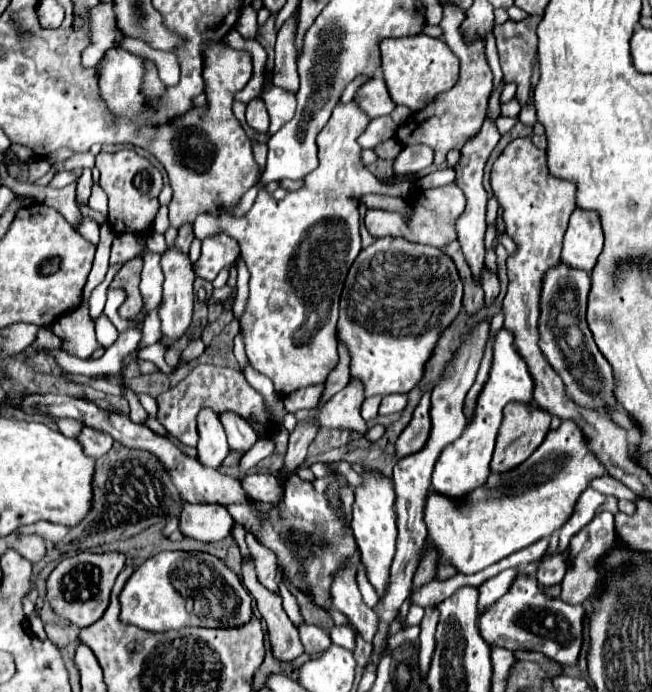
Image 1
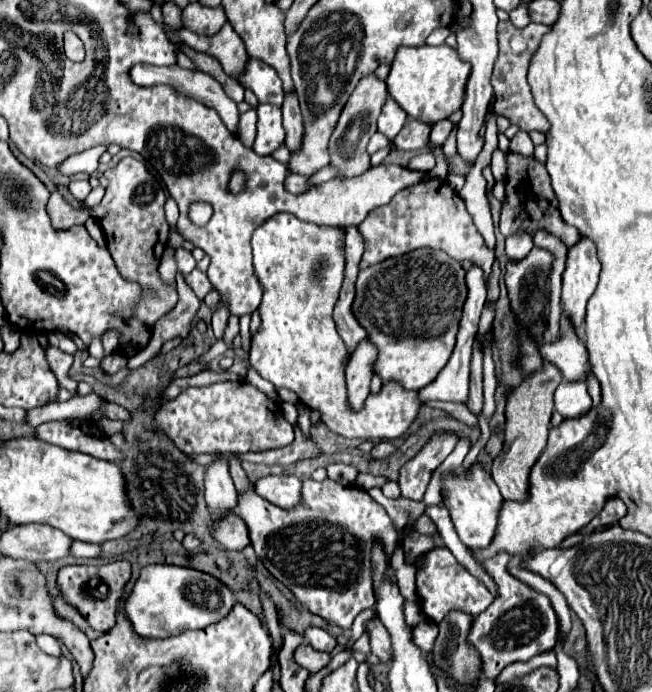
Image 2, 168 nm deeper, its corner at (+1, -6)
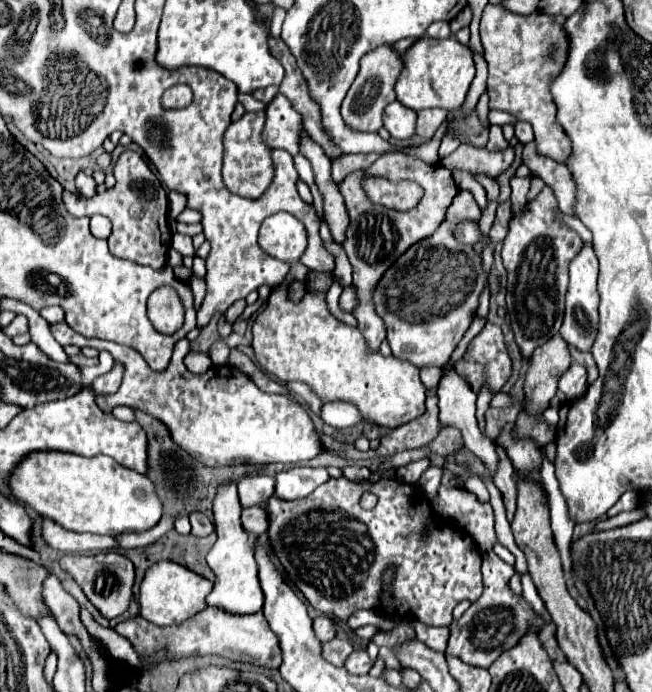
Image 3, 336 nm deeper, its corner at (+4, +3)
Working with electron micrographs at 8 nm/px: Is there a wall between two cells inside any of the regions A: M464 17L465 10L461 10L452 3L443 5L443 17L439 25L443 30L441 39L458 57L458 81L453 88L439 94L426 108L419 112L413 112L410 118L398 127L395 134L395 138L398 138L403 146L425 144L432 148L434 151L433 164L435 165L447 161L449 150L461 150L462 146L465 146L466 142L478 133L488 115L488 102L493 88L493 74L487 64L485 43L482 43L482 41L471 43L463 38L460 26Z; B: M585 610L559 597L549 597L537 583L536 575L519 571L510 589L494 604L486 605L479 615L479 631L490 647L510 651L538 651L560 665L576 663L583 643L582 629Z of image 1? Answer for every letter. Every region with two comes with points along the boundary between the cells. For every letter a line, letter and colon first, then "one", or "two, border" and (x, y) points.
A: one
B: one

